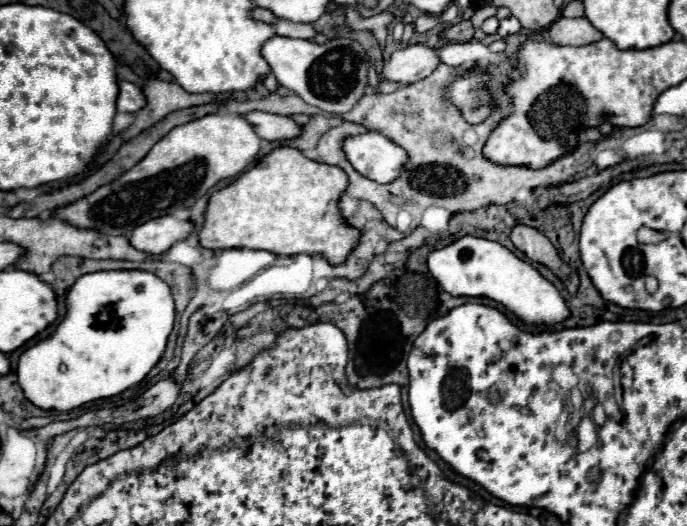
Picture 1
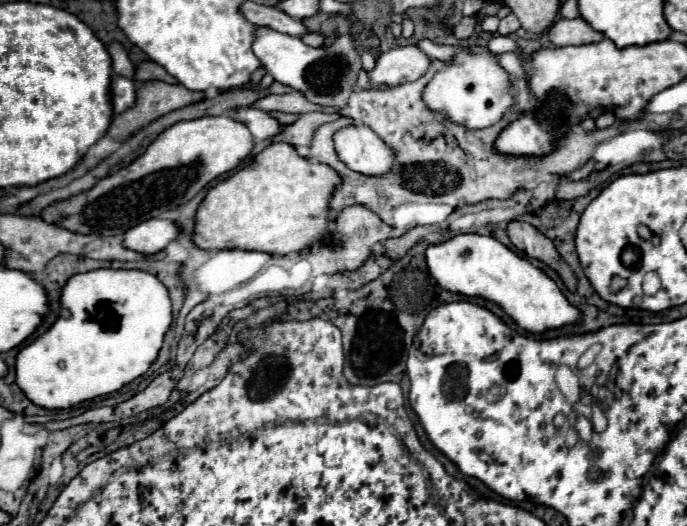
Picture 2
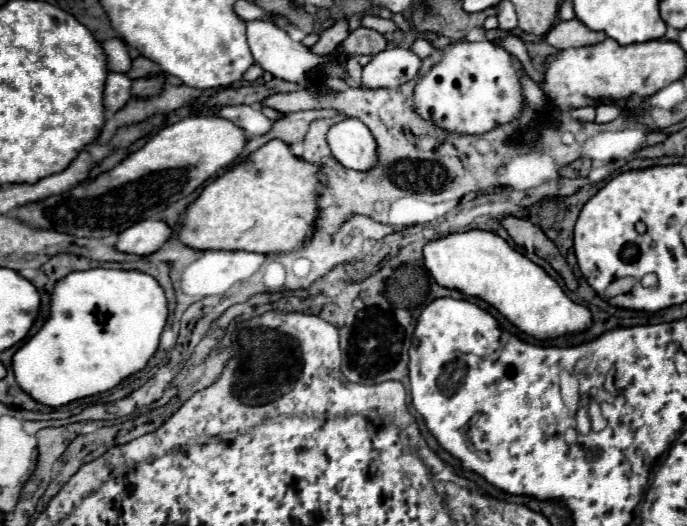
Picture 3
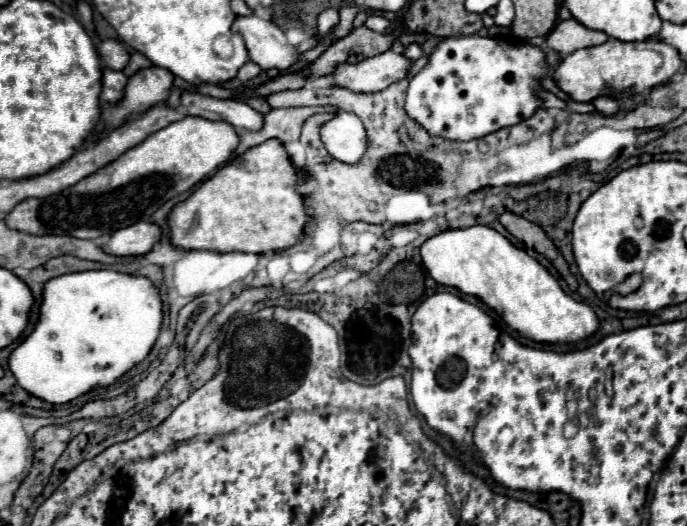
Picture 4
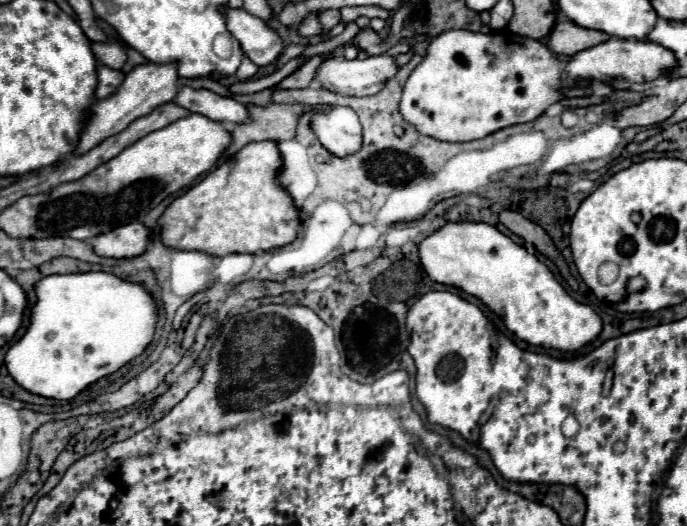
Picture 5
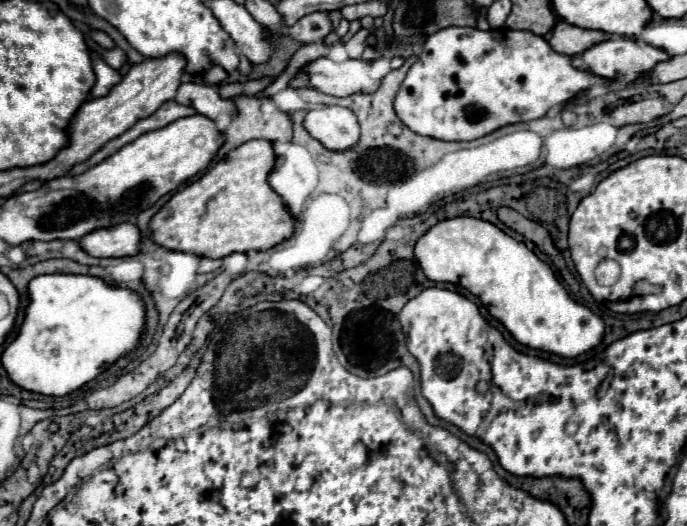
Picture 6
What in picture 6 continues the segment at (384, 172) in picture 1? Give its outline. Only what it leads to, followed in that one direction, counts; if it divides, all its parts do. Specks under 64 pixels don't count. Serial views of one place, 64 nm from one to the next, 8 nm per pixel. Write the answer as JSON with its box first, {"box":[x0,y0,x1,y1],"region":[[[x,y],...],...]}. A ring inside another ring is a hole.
{"box":[304,106,360,150],"region":[[[320,106],[306,112],[304,130],[330,150],[354,148],[360,128],[352,110],[342,106]]]}

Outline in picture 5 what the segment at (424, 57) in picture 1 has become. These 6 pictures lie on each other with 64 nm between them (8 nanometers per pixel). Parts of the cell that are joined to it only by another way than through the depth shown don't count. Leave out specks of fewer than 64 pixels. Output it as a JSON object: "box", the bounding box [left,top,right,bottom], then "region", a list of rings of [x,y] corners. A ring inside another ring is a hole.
{"box":[316,54,398,96],"region":[[[390,54],[370,56],[366,60],[326,58],[316,70],[322,88],[344,96],[370,96],[384,88],[386,80],[396,74],[398,66]]]}

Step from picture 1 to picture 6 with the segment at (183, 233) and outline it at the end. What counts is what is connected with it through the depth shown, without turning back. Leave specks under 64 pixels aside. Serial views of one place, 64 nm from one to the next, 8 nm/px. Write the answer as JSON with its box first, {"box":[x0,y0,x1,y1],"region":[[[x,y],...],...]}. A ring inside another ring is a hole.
{"box":[78,224,140,258],"region":[[[118,224],[88,232],[88,236],[82,236],[78,242],[80,248],[94,258],[134,256],[140,250],[140,230],[134,224]]]}

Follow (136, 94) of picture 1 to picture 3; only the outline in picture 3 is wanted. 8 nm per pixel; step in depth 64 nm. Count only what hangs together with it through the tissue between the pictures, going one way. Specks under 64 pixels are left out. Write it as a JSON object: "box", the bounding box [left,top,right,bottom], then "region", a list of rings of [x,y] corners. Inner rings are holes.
{"box":[104,72,132,112],"region":[[[108,72],[106,88],[104,88],[104,106],[110,112],[118,112],[124,108],[124,104],[130,100],[130,86],[132,80],[126,74]]]}

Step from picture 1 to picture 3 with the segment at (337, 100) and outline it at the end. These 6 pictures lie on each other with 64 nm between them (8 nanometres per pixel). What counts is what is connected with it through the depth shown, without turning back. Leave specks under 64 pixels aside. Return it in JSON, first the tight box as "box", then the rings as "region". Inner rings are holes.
{"box":[246,20,346,94],"region":[[[250,20],[250,22],[246,22],[246,36],[248,36],[248,46],[252,50],[254,62],[260,64],[266,72],[270,72],[276,78],[296,82],[302,88],[308,88],[316,94],[336,92],[336,88],[326,86],[326,78],[336,78],[336,80],[346,78],[346,66],[344,64],[334,62],[330,56],[312,54],[304,44],[292,42],[288,38],[288,34],[282,28],[278,28],[272,20]]]}

